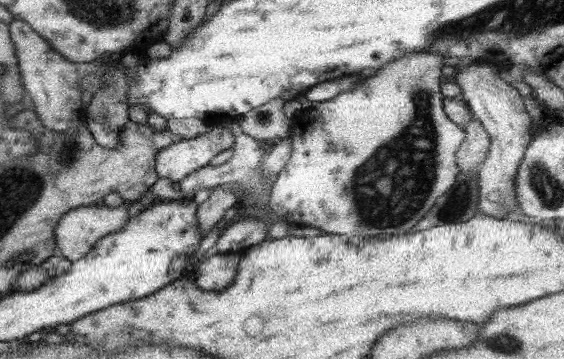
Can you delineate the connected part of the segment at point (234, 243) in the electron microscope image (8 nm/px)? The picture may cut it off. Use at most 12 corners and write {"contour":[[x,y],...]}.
{"contour":[[258,218],[239,220],[221,232],[198,263],[215,254],[239,253],[267,239]]}

